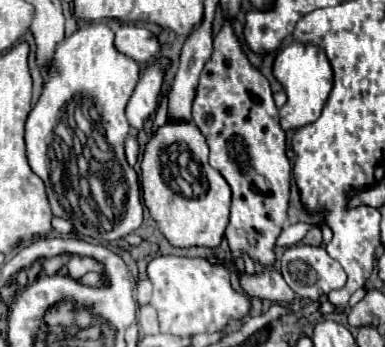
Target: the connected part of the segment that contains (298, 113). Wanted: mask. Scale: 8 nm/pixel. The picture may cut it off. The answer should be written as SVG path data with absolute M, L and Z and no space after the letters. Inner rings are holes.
M300 42L282 48L274 60L274 76L284 86L288 96L288 102L280 108L282 130L290 132L306 124L312 124L320 116L322 106L332 90L332 66L324 50L318 48L316 44L300 44Z

